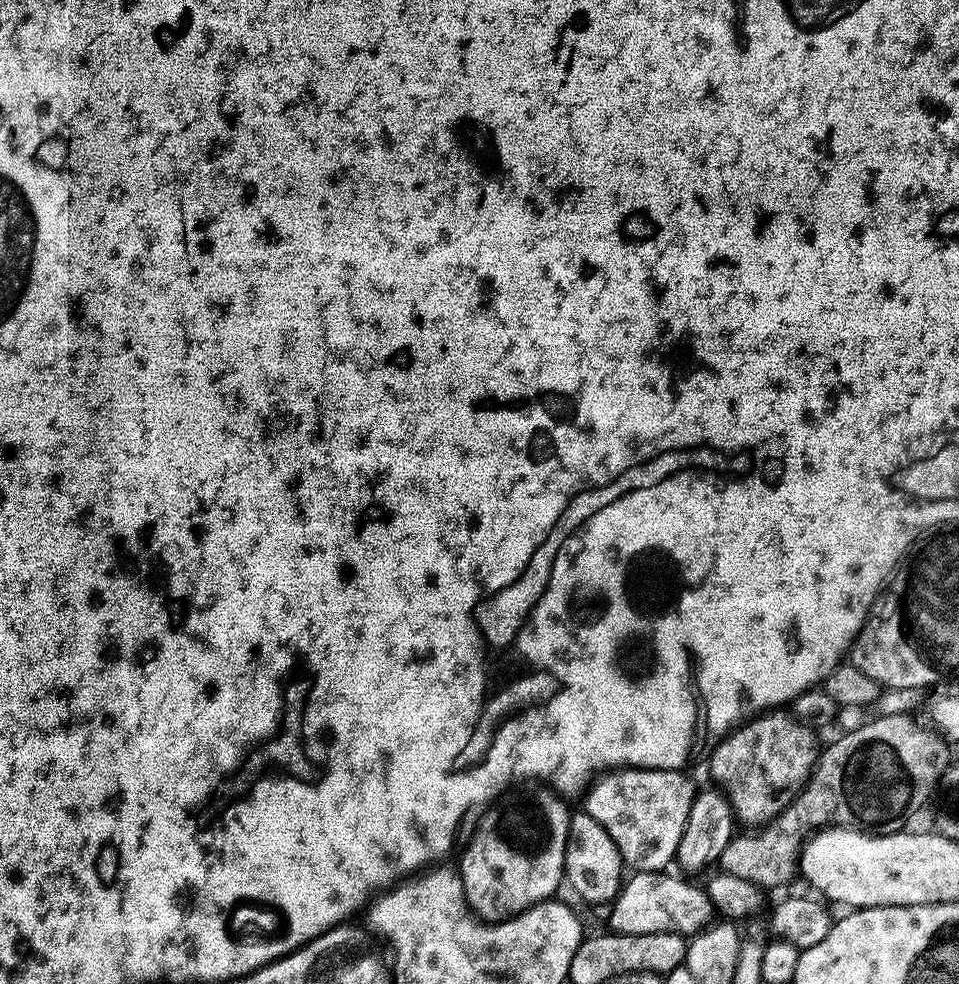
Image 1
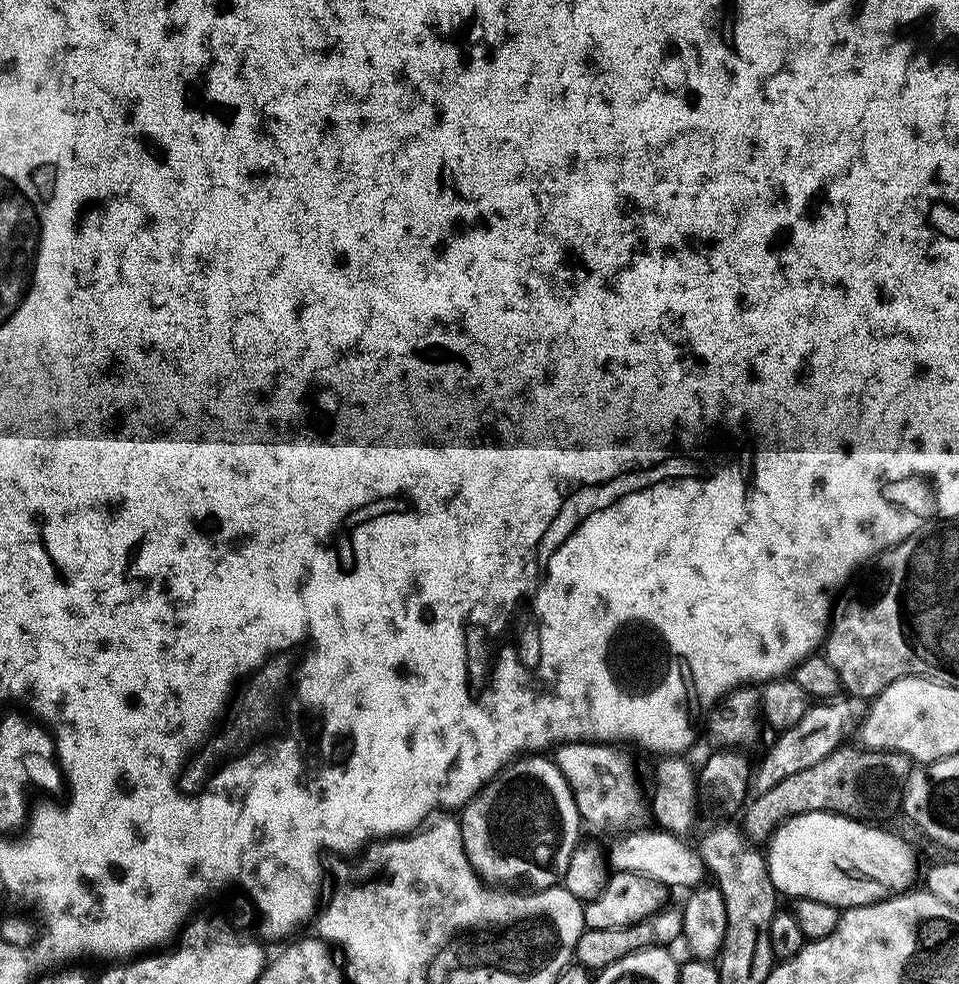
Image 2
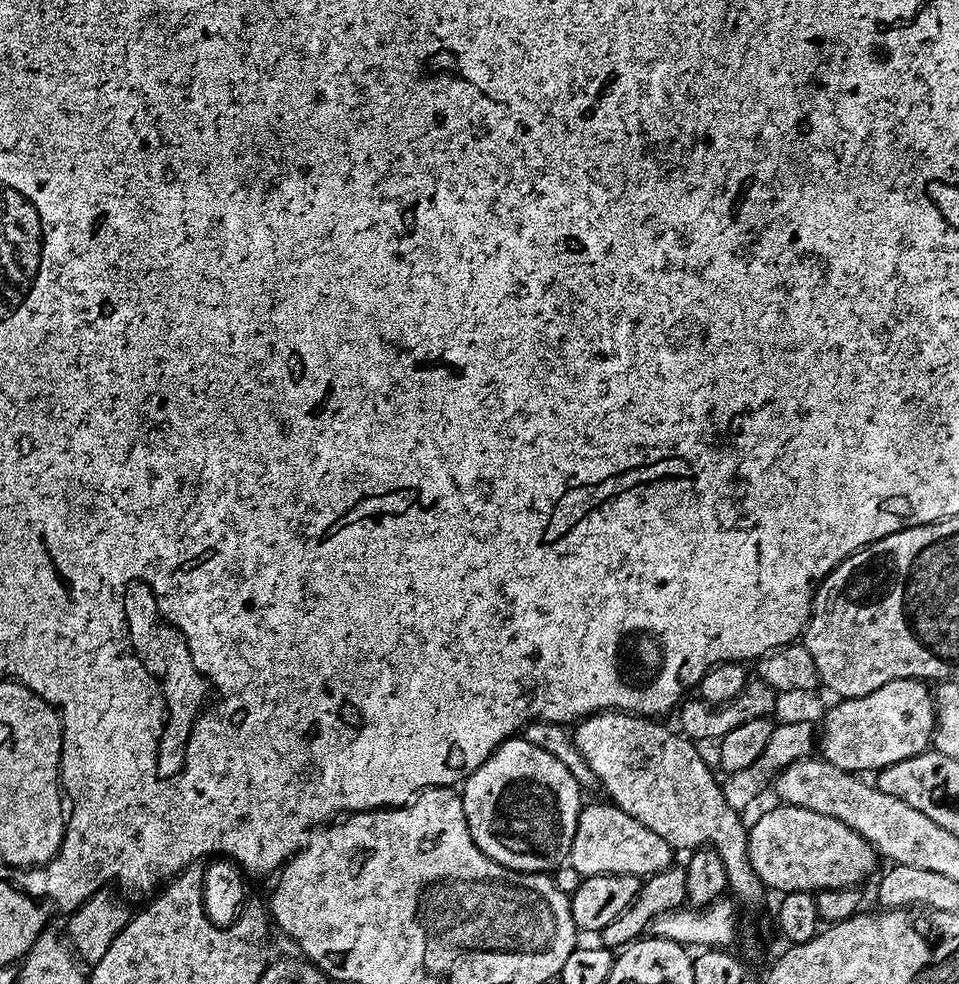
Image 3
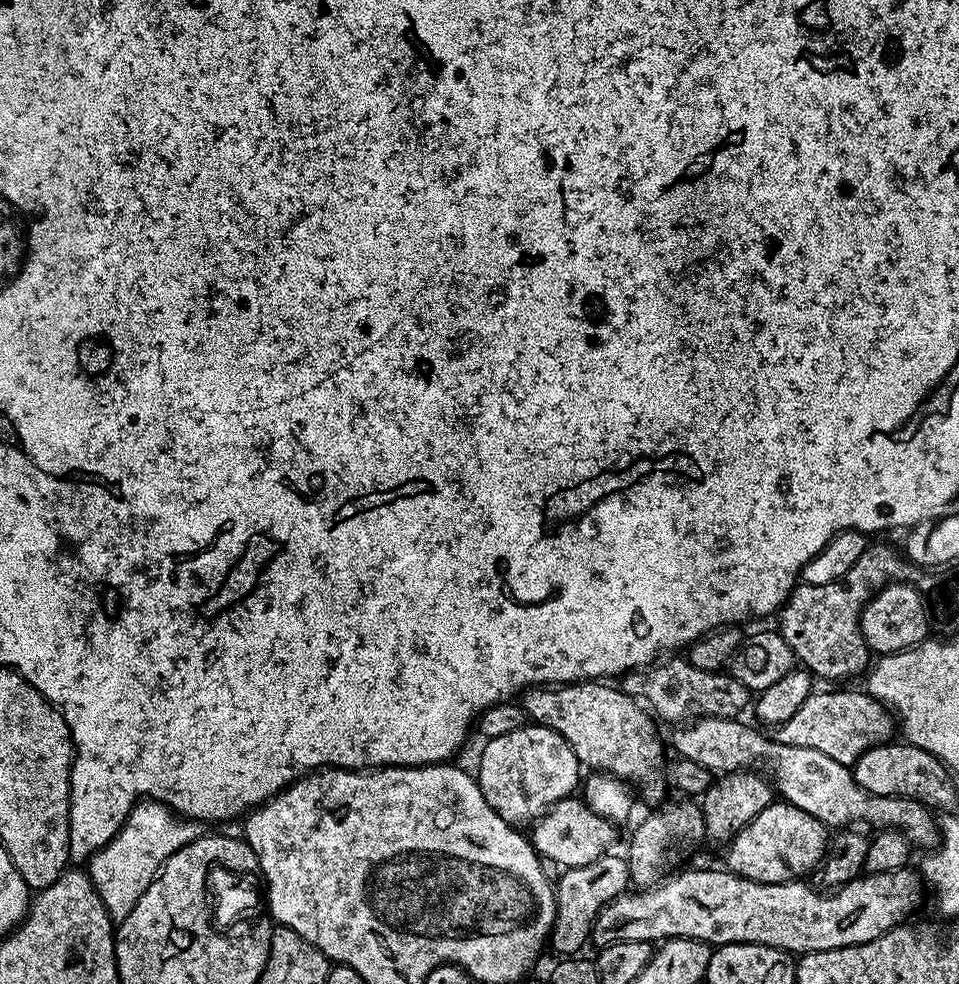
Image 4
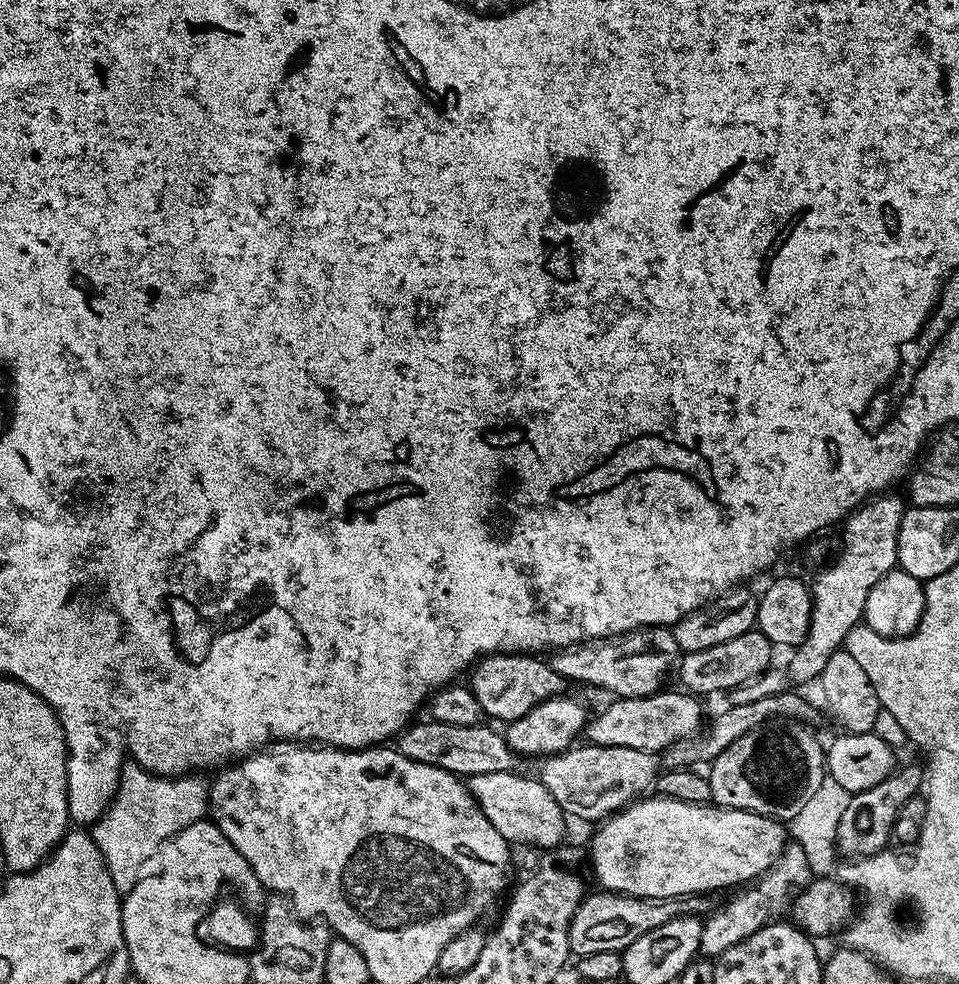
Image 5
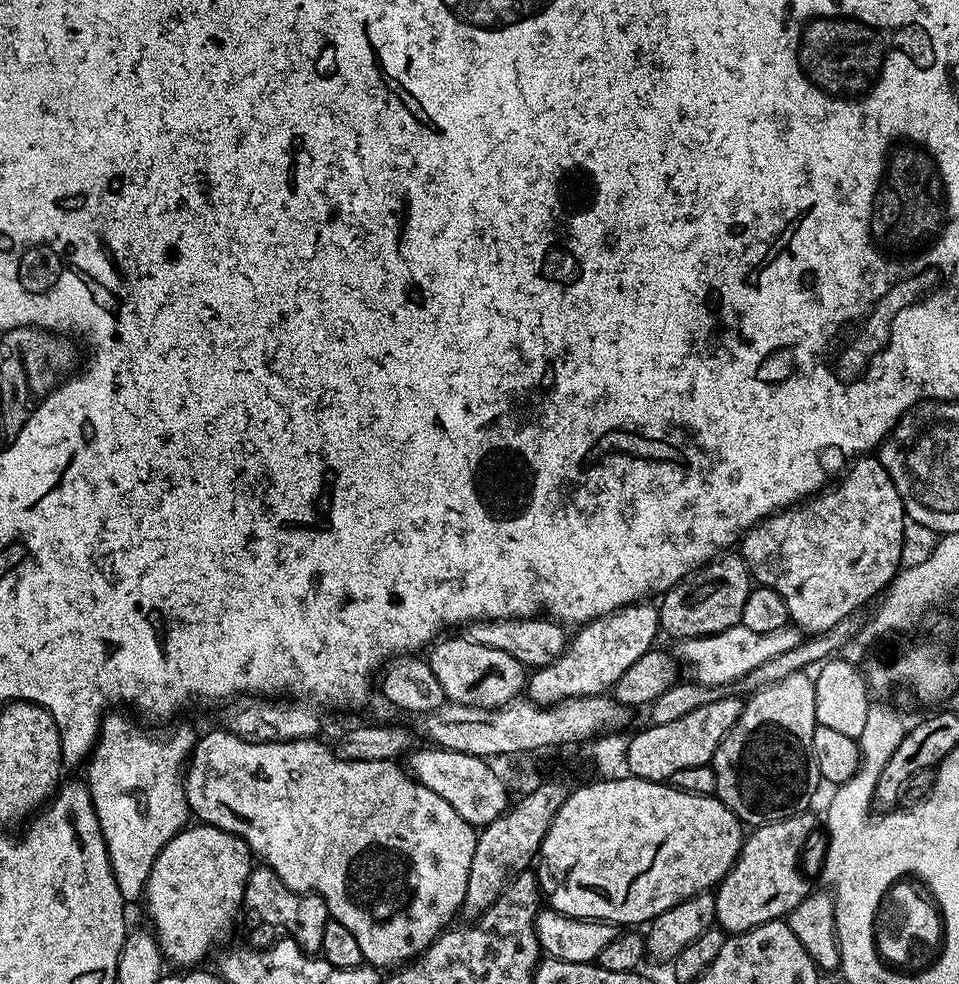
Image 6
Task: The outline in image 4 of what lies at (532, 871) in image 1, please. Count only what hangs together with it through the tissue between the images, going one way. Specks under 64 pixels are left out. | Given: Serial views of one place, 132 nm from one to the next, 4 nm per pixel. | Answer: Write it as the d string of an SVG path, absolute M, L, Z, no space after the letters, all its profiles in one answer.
M529 722L510 734L491 737L485 744L488 745L480 752L480 769L475 769L474 775L480 781L480 789L486 802L511 826L531 825L553 804L557 804L559 800L569 799L581 785L582 765L574 754L570 742L566 742L562 734L544 728L541 724Z

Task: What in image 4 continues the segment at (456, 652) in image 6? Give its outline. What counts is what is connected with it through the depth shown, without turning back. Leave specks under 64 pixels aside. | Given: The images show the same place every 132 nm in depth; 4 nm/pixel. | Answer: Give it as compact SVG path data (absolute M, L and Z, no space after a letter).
M593 678L582 680L578 684L533 686L523 693L522 707L531 723L541 724L544 728L562 734L562 738L566 738L566 742L570 742L574 754L585 769L595 770L597 773L608 773L617 780L627 782L632 786L633 784L644 784L647 780L654 779L659 772L661 775L666 764L664 748L660 745L659 738L656 737L655 726L652 725L653 717L641 707L637 697L628 696L619 687L611 688L608 684L611 683Z

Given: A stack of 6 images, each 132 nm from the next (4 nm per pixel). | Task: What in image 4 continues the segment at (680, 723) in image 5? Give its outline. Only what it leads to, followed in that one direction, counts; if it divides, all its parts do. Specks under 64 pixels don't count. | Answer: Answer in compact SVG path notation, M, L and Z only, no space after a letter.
M705 716L677 727L680 729L672 736L675 755L696 762L713 774L755 770L771 781L775 791L779 795L781 792L787 803L833 829L860 826L860 823L873 824L876 830L896 829L913 846L920 847L921 844L924 850L937 843L937 821L936 824L932 821L933 813L919 800L906 800L903 796L872 796L856 784L849 765L834 762L834 758L821 754L819 750L777 744L771 735L763 736L759 727L751 728L742 721L740 718L726 720Z

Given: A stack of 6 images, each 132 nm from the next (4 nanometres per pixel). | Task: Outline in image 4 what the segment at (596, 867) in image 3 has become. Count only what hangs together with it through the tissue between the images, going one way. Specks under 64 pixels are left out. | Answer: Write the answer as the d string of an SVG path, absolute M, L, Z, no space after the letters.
M569 798L553 804L530 828L530 843L540 856L553 859L561 869L586 866L609 851L616 840L614 824L587 807L583 799Z

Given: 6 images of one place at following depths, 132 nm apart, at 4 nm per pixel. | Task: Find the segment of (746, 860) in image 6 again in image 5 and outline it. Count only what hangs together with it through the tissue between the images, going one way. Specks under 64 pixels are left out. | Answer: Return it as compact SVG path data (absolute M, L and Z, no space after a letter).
M795 842L789 843L770 871L764 873L755 882L749 883L743 890L737 891L735 893L737 896L733 898L732 904L726 905L712 917L704 920L700 952L708 958L721 956L727 948L742 942L773 918L779 917L776 915L784 907L785 911L795 901L797 893L801 892L809 882L810 873L802 846Z

